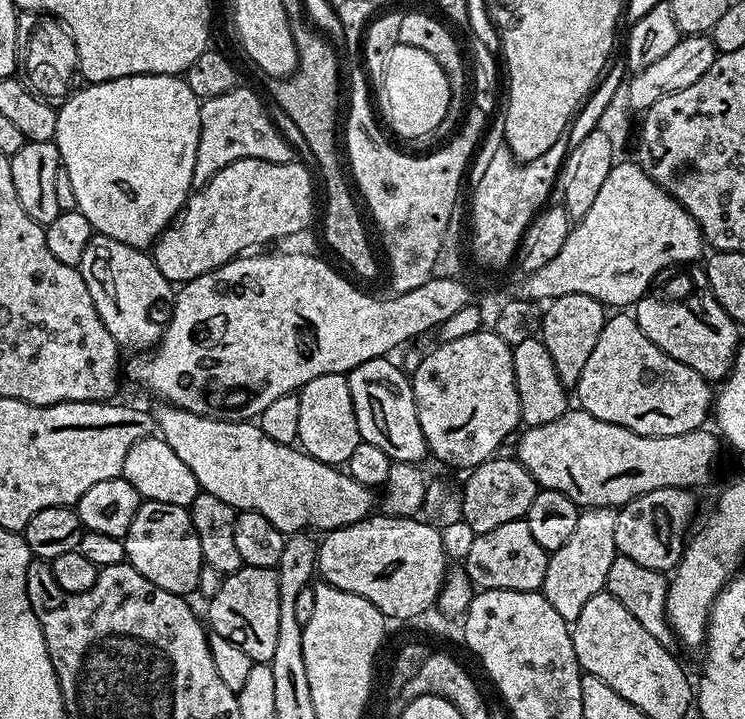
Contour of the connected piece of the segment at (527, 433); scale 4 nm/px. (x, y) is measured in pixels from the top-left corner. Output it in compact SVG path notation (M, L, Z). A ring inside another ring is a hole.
M583 410L564 412L562 418L554 422L546 422L546 426L524 428L519 436L520 445L514 452L515 459L519 460L522 466L526 466L526 470L535 478L537 485L541 489L549 488L566 494L566 498L573 500L581 509L619 510L634 498L642 494L650 494L650 490L667 488L696 490L699 484L704 484L711 478L712 467L720 456L720 448L722 449L717 433L707 427L686 434L647 436L638 434L634 430L626 430L614 422L602 422L602 418L594 418L589 412Z

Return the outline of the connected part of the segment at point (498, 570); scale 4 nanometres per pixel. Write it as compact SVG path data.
M527 519L494 526L494 530L486 530L471 538L472 545L464 556L462 568L477 589L497 588L523 592L543 589L549 553L542 546L538 546L538 542L534 542L534 534L530 534Z

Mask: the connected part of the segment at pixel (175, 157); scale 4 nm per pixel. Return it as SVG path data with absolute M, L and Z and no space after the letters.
M127 76L126 78L107 80L101 84L88 84L83 87L77 87L68 99L59 105L56 113L58 126L54 141L60 152L60 163L66 170L66 174L70 174L70 183L74 185L76 211L86 214L93 233L106 238L114 238L118 242L126 242L135 248L151 249L165 228L180 215L185 202L188 201L190 189L193 187L194 158L200 137L200 105L202 102L196 97L194 90L190 90L187 79L180 76Z

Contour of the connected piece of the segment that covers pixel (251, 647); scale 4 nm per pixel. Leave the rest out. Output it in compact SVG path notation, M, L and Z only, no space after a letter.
M242 566L223 577L218 592L207 601L206 624L213 633L238 646L248 654L253 664L267 664L274 658L274 645L278 643L278 578L275 568L249 568Z

